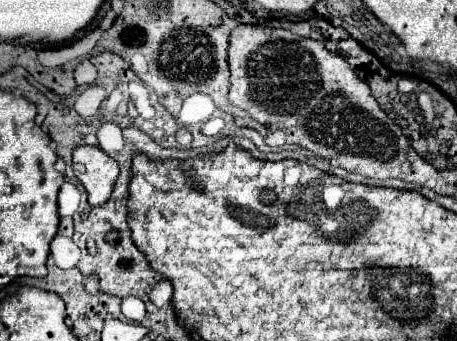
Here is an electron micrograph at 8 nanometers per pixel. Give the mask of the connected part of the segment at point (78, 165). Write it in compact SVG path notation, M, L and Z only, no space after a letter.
M78 146L72 168L88 192L90 206L100 206L110 200L114 182L118 180L118 164L114 158L96 146Z

